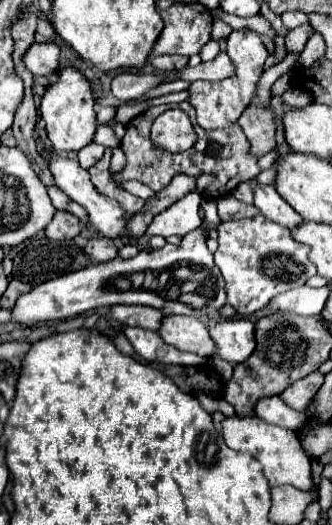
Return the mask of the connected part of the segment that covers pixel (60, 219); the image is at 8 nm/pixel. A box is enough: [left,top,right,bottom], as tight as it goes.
[45,211,81,241]

